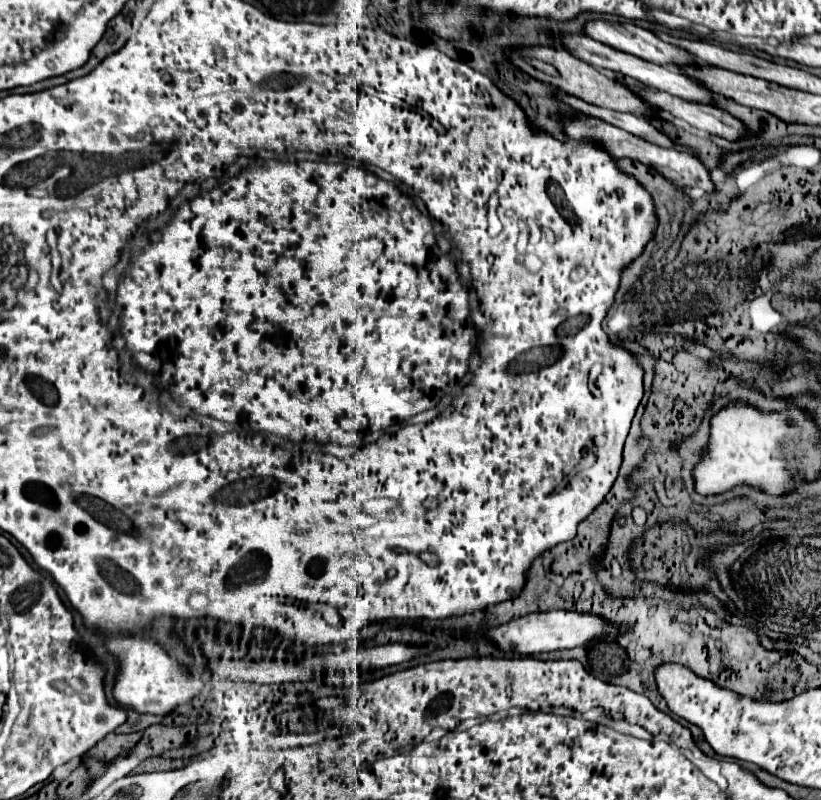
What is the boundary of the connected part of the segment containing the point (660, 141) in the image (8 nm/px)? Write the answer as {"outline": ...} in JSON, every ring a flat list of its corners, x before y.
{"outline":[[558,92,558,98,562,102,566,102,568,106,572,106,572,108,576,108,576,110,588,114,588,116,600,118,600,120,604,120,604,122,608,122,612,126,618,126,618,128,622,128,626,132,632,132,632,134,636,134,636,136,640,136,640,138,644,138,644,140,648,140,652,144,658,144,658,146,664,146,664,148,672,148,672,150,678,150,678,152,688,152,688,154,694,152,688,146,676,144,672,138,668,138,662,130,654,128,644,118,638,118,638,116,632,116,632,114,620,114,620,112,614,112,614,110,606,110,606,108,596,108,596,106,576,98,576,96,568,96,566,92]]}

